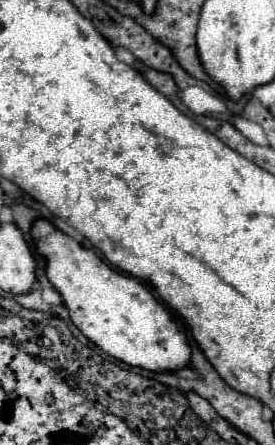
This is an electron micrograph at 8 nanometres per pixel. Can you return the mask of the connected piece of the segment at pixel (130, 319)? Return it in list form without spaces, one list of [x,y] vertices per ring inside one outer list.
[[[37,220],[31,228],[31,234],[37,242],[39,254],[47,258],[47,278],[55,286],[55,290],[63,296],[63,304],[67,306],[73,324],[103,352],[109,356],[137,368],[145,368],[149,372],[177,372],[191,364],[191,346],[187,334],[179,330],[177,322],[169,314],[169,310],[137,280],[109,268],[93,250],[83,248],[79,242],[57,230],[47,220]]]

